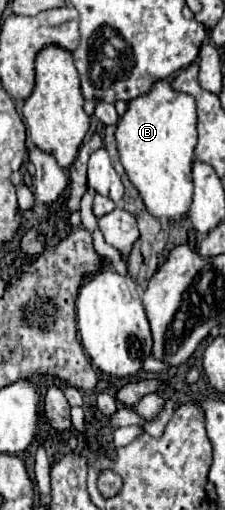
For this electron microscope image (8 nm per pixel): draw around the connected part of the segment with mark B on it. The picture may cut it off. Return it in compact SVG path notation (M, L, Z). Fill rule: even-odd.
M159 80L147 94L127 102L125 114L117 124L117 150L129 180L139 190L147 210L159 220L175 220L187 214L193 182L191 164L197 144L195 100L189 94L171 90L169 80Z

